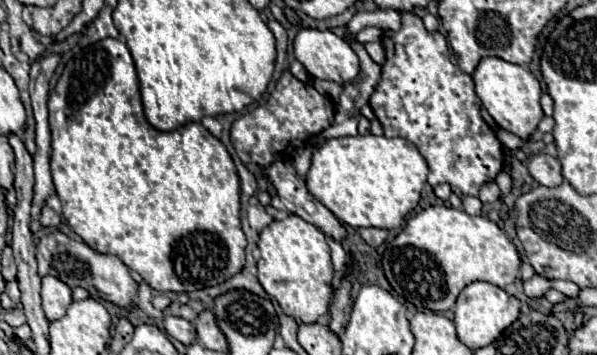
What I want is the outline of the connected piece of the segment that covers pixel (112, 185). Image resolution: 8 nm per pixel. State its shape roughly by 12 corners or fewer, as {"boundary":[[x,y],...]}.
{"boundary":[[116,38],[50,94],[82,240],[158,292],[244,266],[240,178],[200,122],[148,124]]}

